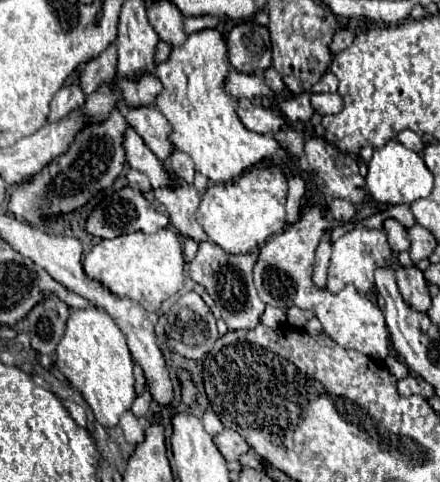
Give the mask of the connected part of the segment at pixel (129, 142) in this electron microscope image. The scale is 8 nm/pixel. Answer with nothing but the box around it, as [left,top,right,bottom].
[123,127,177,187]

